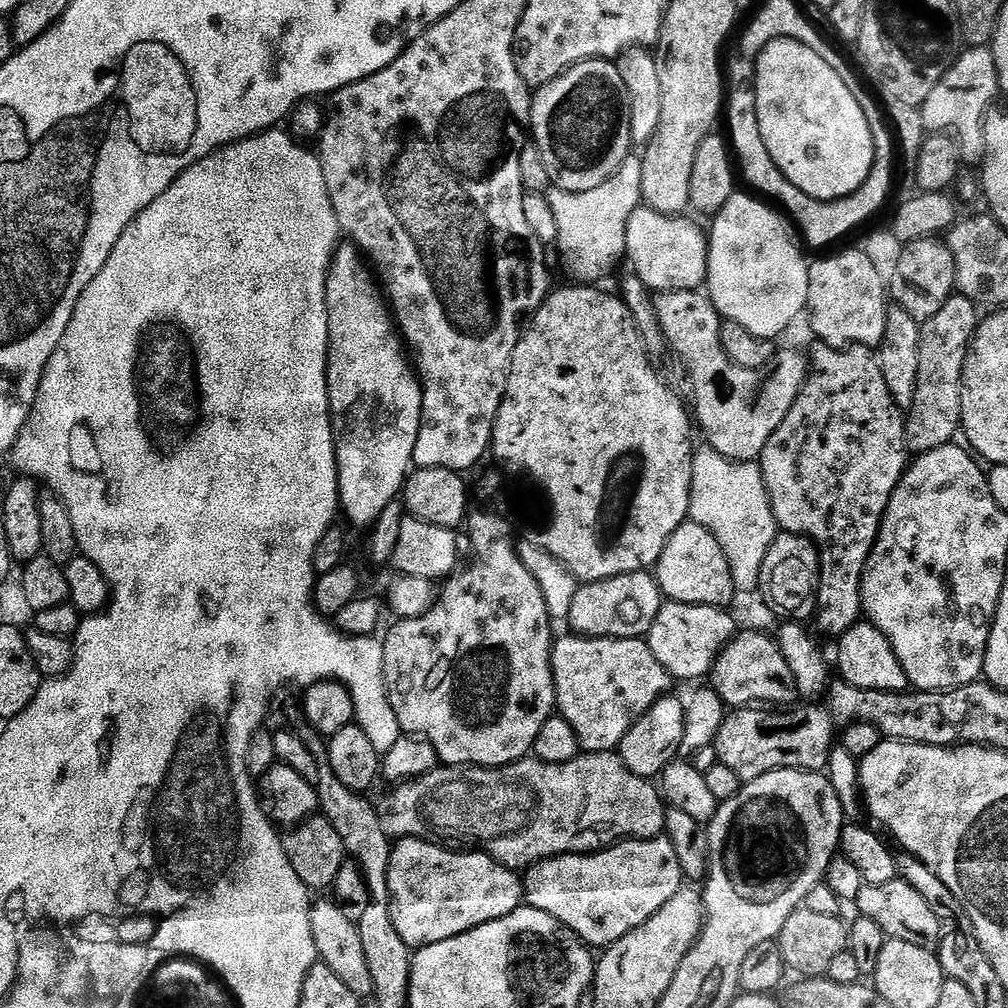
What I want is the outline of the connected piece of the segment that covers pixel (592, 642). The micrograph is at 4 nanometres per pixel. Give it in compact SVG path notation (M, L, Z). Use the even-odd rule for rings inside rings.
M571 634L552 645L552 673L559 715L574 726L584 752L619 749L632 723L669 691L668 671L643 639L610 640Z

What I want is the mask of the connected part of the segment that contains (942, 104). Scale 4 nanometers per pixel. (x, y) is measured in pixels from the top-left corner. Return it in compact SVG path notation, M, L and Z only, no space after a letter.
M969 47L957 55L955 64L949 67L938 86L930 90L930 98L926 98L920 108L925 129L932 134L951 130L961 141L969 140L976 150L983 149L985 117L993 107L992 99L999 92L1000 79L991 51L987 47Z

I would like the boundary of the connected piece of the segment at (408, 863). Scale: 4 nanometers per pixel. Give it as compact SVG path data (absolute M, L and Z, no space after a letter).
M419 836L400 838L395 841L388 875L394 930L402 934L402 942L406 942L413 950L424 948L434 942L442 942L446 938L454 938L486 922L502 918L521 907L524 900L524 885L521 877L513 869L498 863L486 852L479 850L451 852L448 848L451 847Z

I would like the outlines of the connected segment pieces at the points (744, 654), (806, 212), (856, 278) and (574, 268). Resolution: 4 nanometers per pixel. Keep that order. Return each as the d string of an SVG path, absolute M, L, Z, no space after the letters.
M737 631L716 659L710 684L732 710L749 706L792 706L801 699L793 671L782 656L777 641L768 632Z
M740 54L734 56L733 60L729 64L727 61L726 64L726 84L731 89L726 96L726 120L728 116L726 136L730 141L735 163L738 165L739 175L741 172L745 182L753 188L749 189L769 201L777 200L772 202L787 213L798 232L800 227L799 235L802 240L804 235L805 240L803 243L805 245L808 243L812 248L824 248L827 244L850 235L855 228L860 228L863 224L867 225L873 219L868 212L876 216L872 208L876 210L876 204L884 208L880 200L886 205L889 203L890 198L884 195L884 184L864 184L854 194L844 196L840 200L815 200L810 198L810 194L798 190L798 186L794 186L794 182L790 182L790 178L782 174L782 170L778 170L778 162L770 158L770 150L766 150L766 142L762 142L762 130L758 128L758 106L756 105L756 61Z
M856 248L832 258L815 260L809 265L807 315L816 338L831 348L879 347L885 336L890 307L887 283L878 275L872 261Z
M631 152L601 185L582 192L564 191L556 185L545 189L545 196L554 213L559 246L571 272L584 284L596 284L606 277L616 262L625 255L626 222L630 214L642 204L642 164L640 156Z

